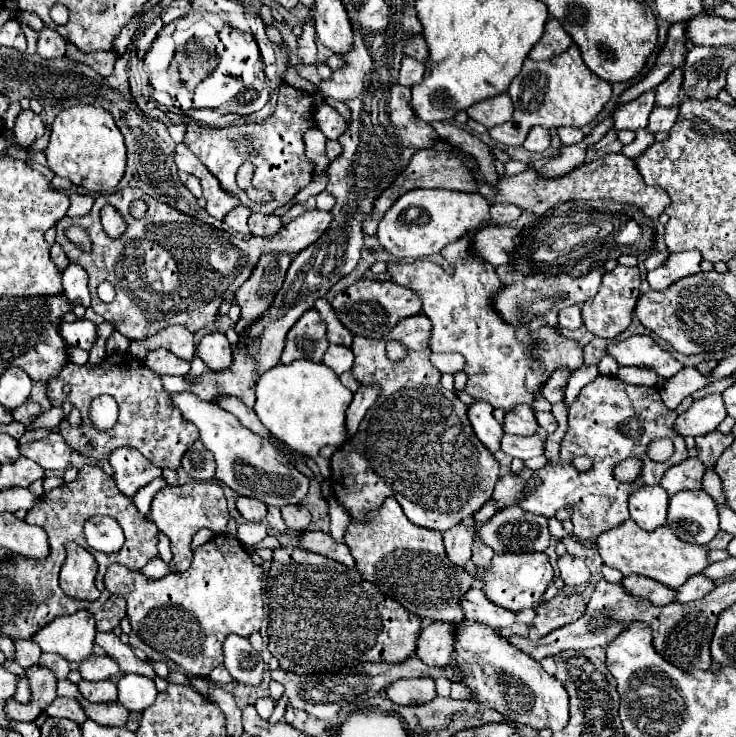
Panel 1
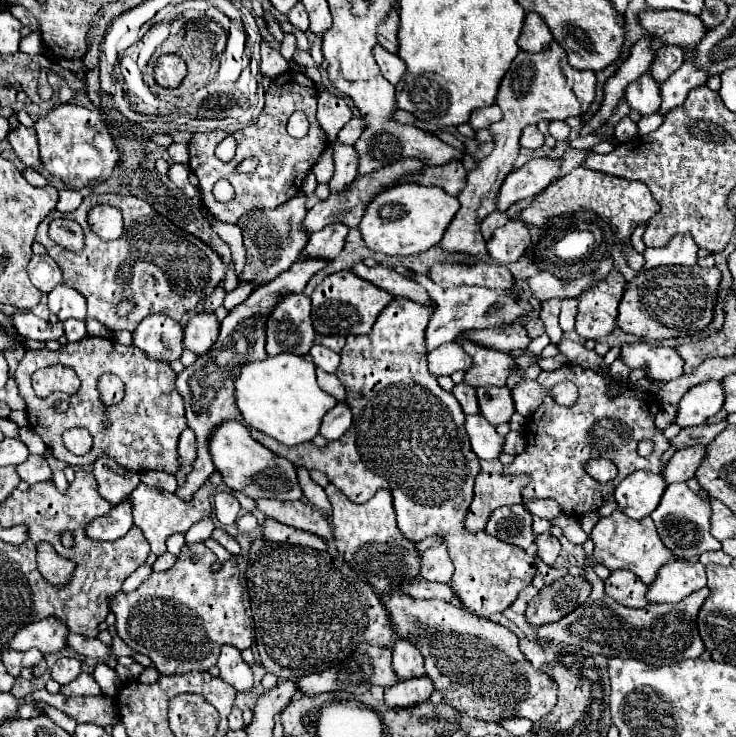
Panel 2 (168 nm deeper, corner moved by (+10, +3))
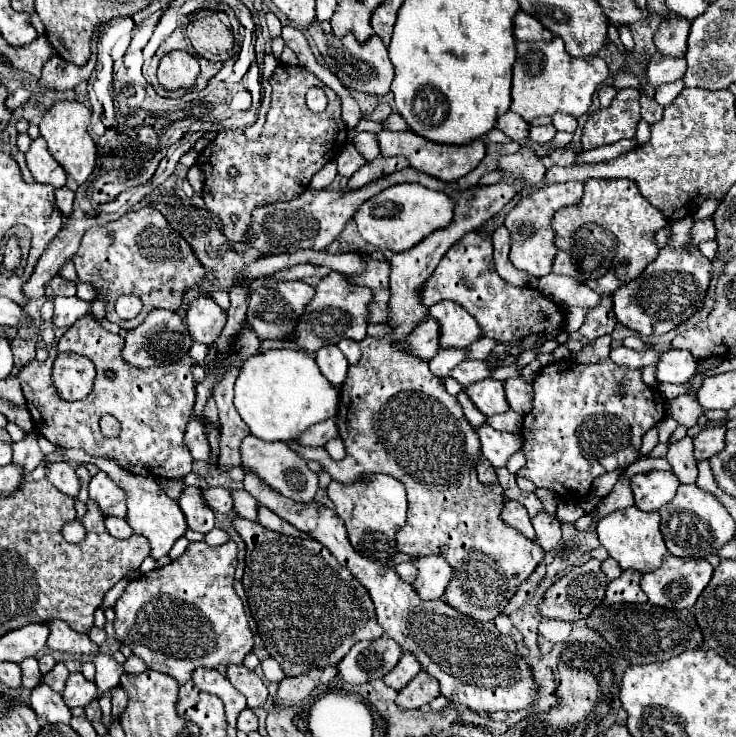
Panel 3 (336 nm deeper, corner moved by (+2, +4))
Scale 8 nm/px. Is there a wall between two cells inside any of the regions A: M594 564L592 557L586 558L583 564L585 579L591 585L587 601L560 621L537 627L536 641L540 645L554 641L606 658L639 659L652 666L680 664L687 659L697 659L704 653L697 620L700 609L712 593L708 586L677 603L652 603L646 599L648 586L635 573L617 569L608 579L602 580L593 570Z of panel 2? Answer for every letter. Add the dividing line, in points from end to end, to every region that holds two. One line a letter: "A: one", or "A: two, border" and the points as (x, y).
A: two, border (605, 580), (604, 591), (620, 603), (635, 608), (643, 607), (649, 603)

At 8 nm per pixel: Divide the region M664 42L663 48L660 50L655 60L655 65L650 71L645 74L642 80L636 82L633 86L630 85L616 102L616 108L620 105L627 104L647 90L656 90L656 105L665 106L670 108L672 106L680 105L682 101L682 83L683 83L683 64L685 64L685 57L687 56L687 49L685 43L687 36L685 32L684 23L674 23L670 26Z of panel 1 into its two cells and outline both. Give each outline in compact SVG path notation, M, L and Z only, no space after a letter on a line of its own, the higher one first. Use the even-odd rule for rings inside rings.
M674 23L669 29L666 42L664 42L663 48L657 56L658 59L655 60L654 67L645 74L642 80L639 80L633 86L630 85L623 92L616 102L616 108L635 100L647 90L657 88L676 68L683 67L688 51L685 49L687 36L684 23Z
M683 67L676 68L664 82L655 88L656 105L670 108L680 105L682 101Z

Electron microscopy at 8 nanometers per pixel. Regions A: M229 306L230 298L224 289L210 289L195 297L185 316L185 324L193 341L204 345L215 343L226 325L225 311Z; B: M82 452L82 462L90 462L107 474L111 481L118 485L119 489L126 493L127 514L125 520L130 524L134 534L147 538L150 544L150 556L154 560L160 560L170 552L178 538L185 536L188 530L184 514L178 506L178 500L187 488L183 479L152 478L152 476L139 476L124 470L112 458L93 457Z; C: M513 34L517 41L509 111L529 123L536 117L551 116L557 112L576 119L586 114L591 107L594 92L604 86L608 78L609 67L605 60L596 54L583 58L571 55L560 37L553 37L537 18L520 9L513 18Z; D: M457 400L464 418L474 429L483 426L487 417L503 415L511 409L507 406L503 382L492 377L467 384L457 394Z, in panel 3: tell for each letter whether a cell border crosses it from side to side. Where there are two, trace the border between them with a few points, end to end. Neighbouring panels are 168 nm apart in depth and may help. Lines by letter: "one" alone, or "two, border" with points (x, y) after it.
A: two, border (204, 293), (214, 301), (224, 311)
B: two, border (157, 479), (157, 484), (162, 491), (172, 500), (177, 501)
C: two, border (553, 39), (548, 41), (517, 40)
D: two, border (462, 392), (474, 404), (487, 416)

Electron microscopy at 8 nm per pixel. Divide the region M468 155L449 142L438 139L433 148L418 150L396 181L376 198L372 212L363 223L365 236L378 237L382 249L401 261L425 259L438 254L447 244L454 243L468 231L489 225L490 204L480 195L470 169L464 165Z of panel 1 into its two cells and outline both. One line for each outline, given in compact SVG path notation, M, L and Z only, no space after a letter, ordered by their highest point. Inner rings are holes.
M438 139L434 143L433 148L418 150L416 154L412 155L410 163L406 166L406 169L401 172L399 177L396 177L396 181L392 182L391 186L388 186L384 193L380 194L376 198L375 205L372 206L372 212L366 221L363 223L363 231L365 236L374 236L377 233L380 220L384 216L392 204L415 188L425 189L443 189L451 191L460 191L468 193L477 193L479 191L476 181L473 179L470 169L464 165L464 160L468 155L459 148L455 148L449 142Z
M415 188L400 196L384 213L375 236L382 249L398 260L425 259L440 253L444 246L456 242L468 231L489 225L490 206L479 192Z

